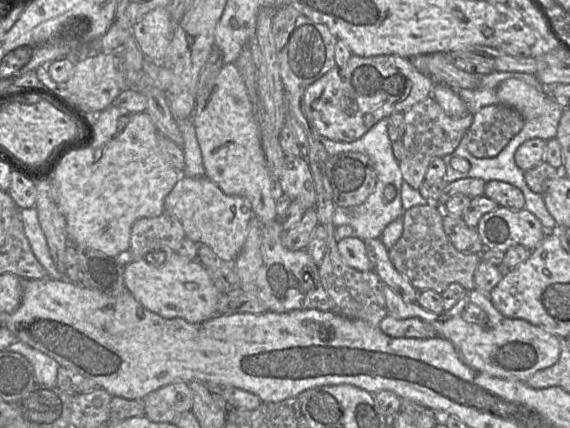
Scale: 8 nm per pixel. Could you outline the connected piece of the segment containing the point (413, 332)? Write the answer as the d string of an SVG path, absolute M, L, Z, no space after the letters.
M387 315L378 328L390 337L395 338L434 338L437 332L432 325L419 318L396 319Z

